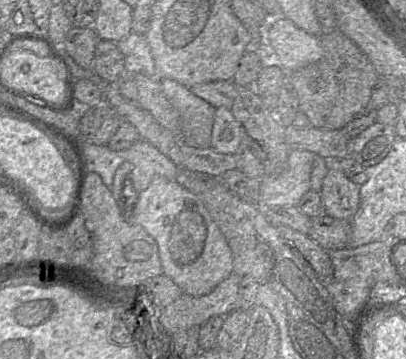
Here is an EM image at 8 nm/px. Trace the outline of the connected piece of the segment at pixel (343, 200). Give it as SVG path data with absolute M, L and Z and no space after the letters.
M335 165L323 179L319 192L324 214L350 221L360 205L360 186L349 180Z

